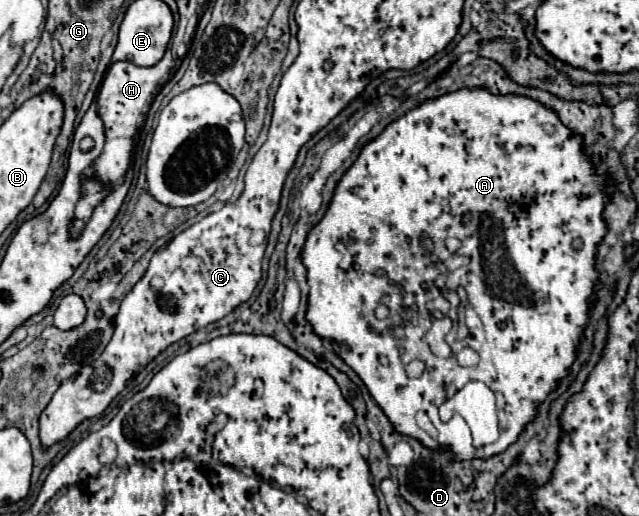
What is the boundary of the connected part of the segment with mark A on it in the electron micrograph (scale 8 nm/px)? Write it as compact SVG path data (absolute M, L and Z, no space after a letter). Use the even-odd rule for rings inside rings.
M455 90L421 102L405 116L387 124L377 138L361 148L357 160L337 182L327 214L309 230L301 250L309 284L305 318L319 338L333 340L337 346L347 344L347 348L337 354L363 380L399 434L411 436L423 442L423 446L431 446L431 450L435 450L435 446L451 446L459 462L501 454L507 446L517 442L525 426L537 418L541 402L571 374L577 350L585 340L583 332L595 306L591 298L595 294L595 280L599 278L595 268L597 244L609 230L603 218L609 202L605 194L607 184L609 176L595 174L591 158L583 158L583 142L571 138L571 130L559 122L555 110L547 110L547 106L533 98L491 94L491 90ZM425 232L435 244L435 256L447 258L449 252L443 246L443 238L455 236L461 240L459 256L469 258L465 266L447 272L447 288L455 290L455 286L461 284L469 296L465 312L469 336L457 346L477 350L481 360L473 368L457 366L455 358L437 358L429 346L419 340L431 326L421 282L433 282L439 274L437 264L431 264L429 254L421 246L421 234ZM335 242L343 242L355 258L355 266L349 272L339 268ZM385 260L389 274L375 274L385 268ZM381 306L389 310L387 318L377 318ZM495 352L503 354L503 358L499 360ZM415 358L423 360L427 368L423 376L411 380L405 374L405 364ZM467 380L485 382L497 396L501 436L495 444L473 448L469 426L459 416L453 416L449 422L441 422L437 416L437 408L443 400ZM417 410L425 410L435 422L439 438L431 438L415 424Z

